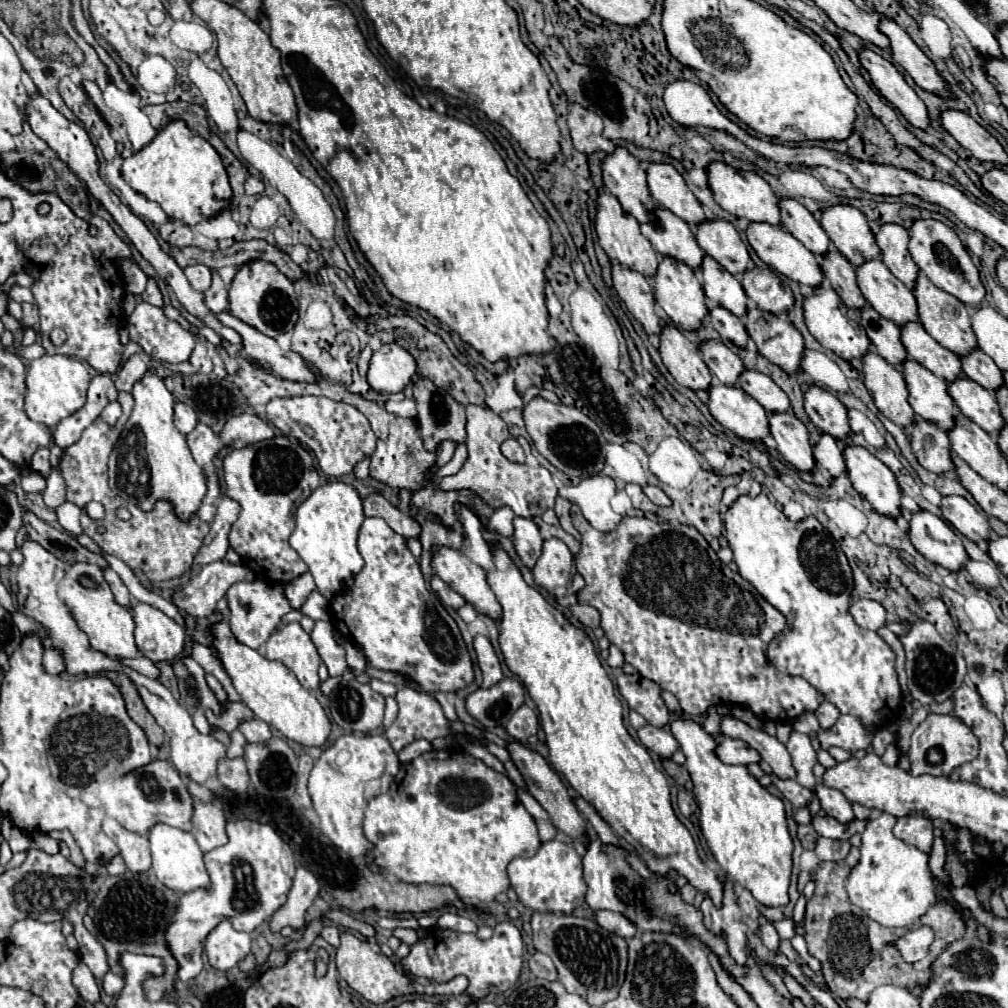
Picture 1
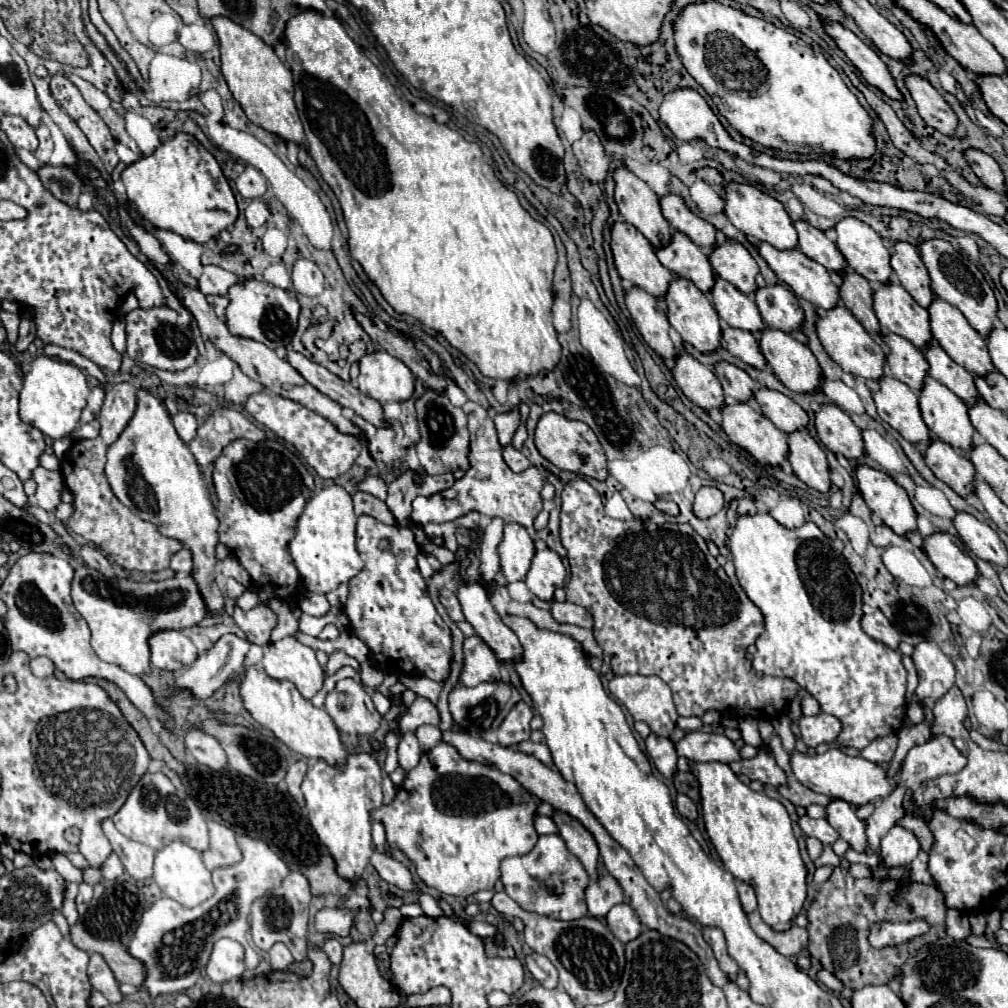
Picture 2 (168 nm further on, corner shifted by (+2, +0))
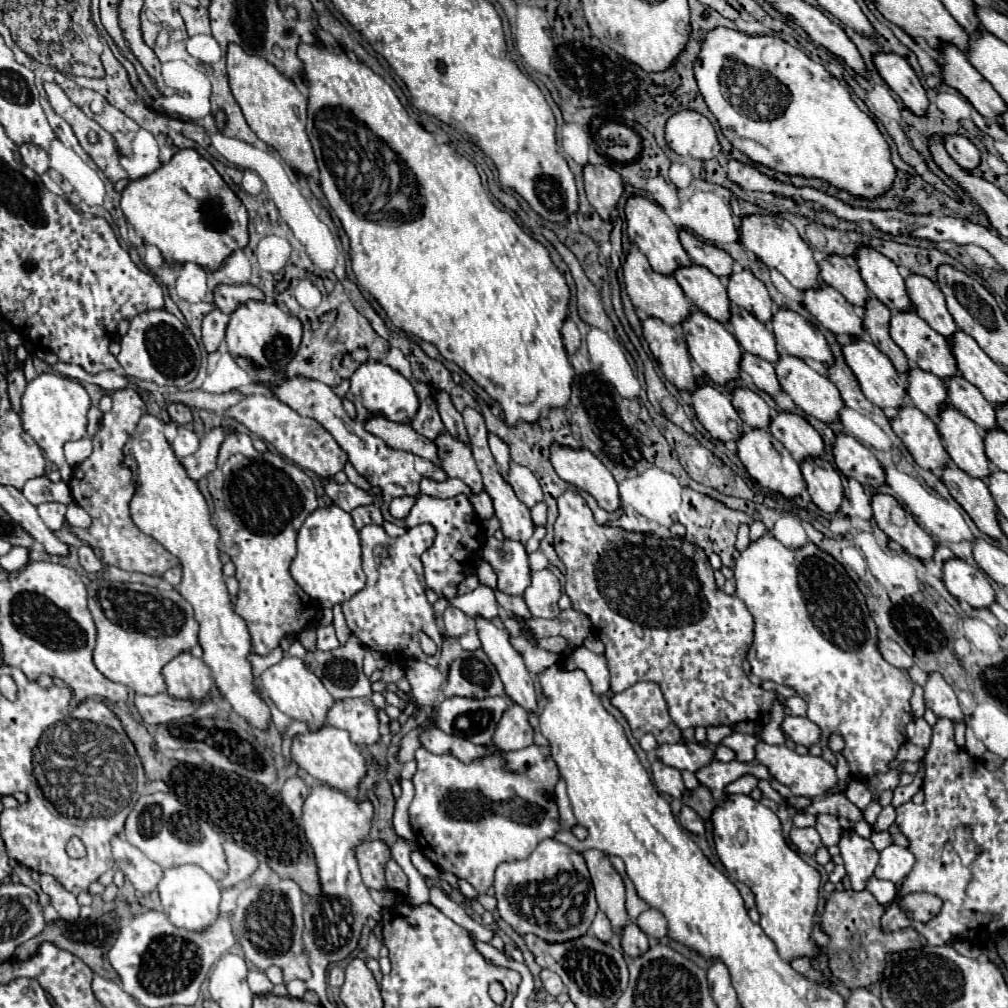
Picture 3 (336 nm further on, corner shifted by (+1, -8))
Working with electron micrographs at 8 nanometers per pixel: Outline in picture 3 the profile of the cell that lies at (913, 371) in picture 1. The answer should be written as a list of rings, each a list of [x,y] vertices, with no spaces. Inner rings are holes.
[[[947,405],[937,415],[937,431],[943,439],[945,451],[959,469],[971,477],[987,479],[991,469],[983,451],[985,431],[979,425],[969,421],[969,417],[965,417],[961,411]]]

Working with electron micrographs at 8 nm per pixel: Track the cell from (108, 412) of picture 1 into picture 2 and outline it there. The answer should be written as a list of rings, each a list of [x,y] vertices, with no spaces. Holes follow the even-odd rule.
[[[94,419],[92,423],[86,423],[86,425],[80,425],[74,433],[72,433],[72,439],[74,441],[82,441],[82,439],[94,439],[100,431],[100,423],[98,419]]]

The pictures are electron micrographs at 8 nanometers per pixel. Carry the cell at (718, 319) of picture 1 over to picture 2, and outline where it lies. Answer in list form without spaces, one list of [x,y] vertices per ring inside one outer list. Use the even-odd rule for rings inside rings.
[[[724,327],[722,339],[724,339],[722,345],[728,349],[730,355],[738,357],[740,361],[744,361],[744,363],[748,363],[748,365],[752,365],[756,369],[766,369],[766,359],[760,353],[758,339],[750,331]]]

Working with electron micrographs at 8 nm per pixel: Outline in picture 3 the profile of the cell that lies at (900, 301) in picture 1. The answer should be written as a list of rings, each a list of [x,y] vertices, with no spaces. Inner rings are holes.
[[[915,311],[893,313],[891,321],[889,321],[889,333],[891,333],[891,339],[903,349],[903,353],[907,355],[911,365],[917,365],[923,371],[929,371],[929,373],[941,377],[943,381],[957,375],[957,363],[955,363],[955,357],[949,349],[947,339],[943,335],[939,335],[937,331],[933,331]]]

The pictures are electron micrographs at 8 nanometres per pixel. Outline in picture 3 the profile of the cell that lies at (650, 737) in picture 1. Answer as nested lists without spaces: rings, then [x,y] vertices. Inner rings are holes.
[[[661,759],[653,761],[651,771],[653,771],[655,787],[661,793],[667,793],[671,797],[681,797],[681,793],[685,791],[685,785],[683,785],[683,779],[681,779],[681,771],[665,765]]]

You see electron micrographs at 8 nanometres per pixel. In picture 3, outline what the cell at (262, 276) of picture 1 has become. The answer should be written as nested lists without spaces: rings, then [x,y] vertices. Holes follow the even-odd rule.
[[[245,301],[231,313],[225,341],[231,355],[243,355],[253,359],[257,365],[283,371],[299,349],[301,321],[283,311],[279,305],[271,305],[267,301]]]

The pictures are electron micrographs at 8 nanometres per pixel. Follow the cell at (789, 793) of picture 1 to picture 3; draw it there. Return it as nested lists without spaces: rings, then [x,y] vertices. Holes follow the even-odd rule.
[[[713,761],[713,765],[707,765],[705,769],[699,769],[695,775],[697,779],[709,787],[711,791],[723,791],[729,783],[737,781],[743,775],[753,775],[755,779],[767,779],[771,781],[771,773],[765,765],[751,765],[751,763],[741,763],[741,761],[731,761],[731,763],[721,763]]]

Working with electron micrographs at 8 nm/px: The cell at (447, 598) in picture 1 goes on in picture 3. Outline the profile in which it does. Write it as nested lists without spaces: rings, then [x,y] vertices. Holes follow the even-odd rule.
[[[449,605],[443,611],[443,631],[451,637],[465,635],[469,631],[469,617],[465,613],[461,613],[461,609]]]

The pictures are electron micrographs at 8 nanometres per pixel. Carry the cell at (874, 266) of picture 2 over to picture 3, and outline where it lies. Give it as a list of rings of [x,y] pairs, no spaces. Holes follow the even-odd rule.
[[[859,245],[855,249],[855,261],[867,289],[889,307],[891,313],[897,309],[909,309],[909,295],[905,281],[897,271],[897,265],[873,247]]]

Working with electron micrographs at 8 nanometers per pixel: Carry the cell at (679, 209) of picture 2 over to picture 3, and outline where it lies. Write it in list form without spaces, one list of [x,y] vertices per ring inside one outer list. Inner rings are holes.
[[[679,231],[679,239],[681,239],[681,245],[685,247],[685,251],[689,253],[693,263],[707,267],[711,273],[715,273],[717,277],[723,277],[723,279],[727,275],[731,275],[733,259],[729,253],[725,253],[723,249],[719,249],[711,243],[697,239],[689,231]]]

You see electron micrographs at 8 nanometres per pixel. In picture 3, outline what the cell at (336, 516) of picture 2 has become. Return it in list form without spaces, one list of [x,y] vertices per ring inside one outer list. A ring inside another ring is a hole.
[[[331,503],[317,507],[305,519],[297,535],[297,555],[291,561],[291,577],[309,597],[317,599],[323,607],[343,603],[365,587],[359,531],[353,525],[351,513]]]

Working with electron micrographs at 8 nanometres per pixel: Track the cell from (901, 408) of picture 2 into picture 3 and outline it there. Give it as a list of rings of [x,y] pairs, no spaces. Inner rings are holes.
[[[901,405],[891,427],[903,441],[915,463],[923,469],[941,469],[949,463],[949,455],[937,437],[935,423],[913,405]]]

